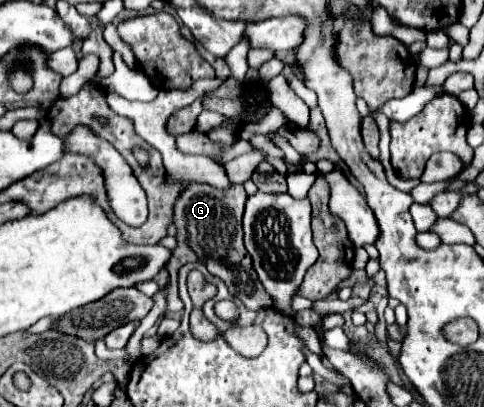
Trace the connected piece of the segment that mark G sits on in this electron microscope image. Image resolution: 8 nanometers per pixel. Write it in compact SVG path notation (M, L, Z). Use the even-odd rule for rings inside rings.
M190 181L184 185L180 197L174 203L174 225L176 225L176 241L178 245L172 249L172 259L168 259L166 269L170 273L170 285L153 295L154 305L150 312L141 319L133 335L130 337L125 349L133 361L142 357L141 340L146 333L155 325L160 315L167 312L182 311L182 301L178 297L178 269L188 261L202 261L206 263L208 271L216 277L220 277L226 287L230 289L232 297L238 297L248 309L266 309L272 305L272 299L268 299L268 293L264 291L254 267L252 259L244 247L244 233L242 233L242 213L246 203L246 191L242 185L230 185L226 189L212 187L208 183L196 183ZM238 245L238 249L234 249ZM174 301L174 305L170 303Z

